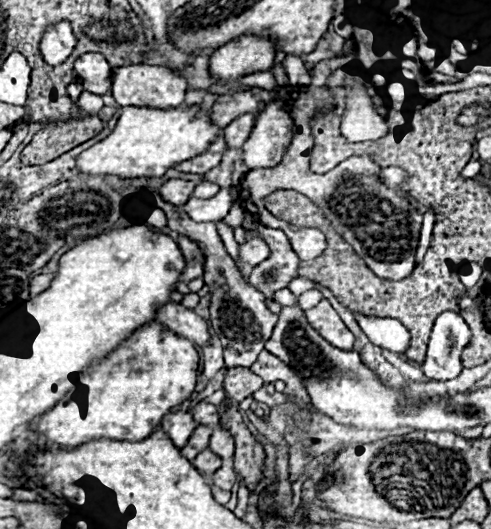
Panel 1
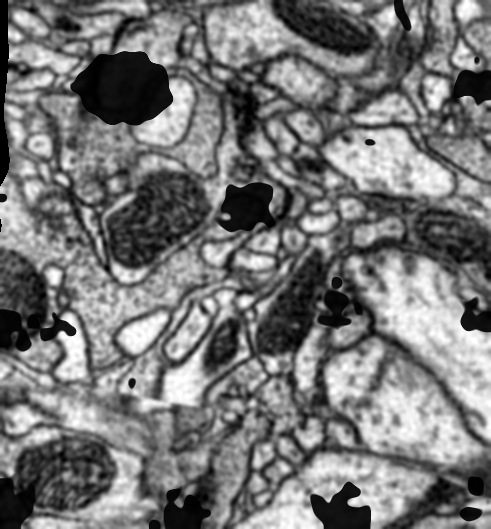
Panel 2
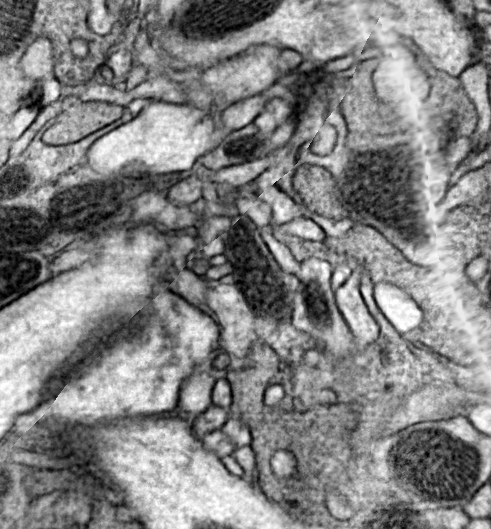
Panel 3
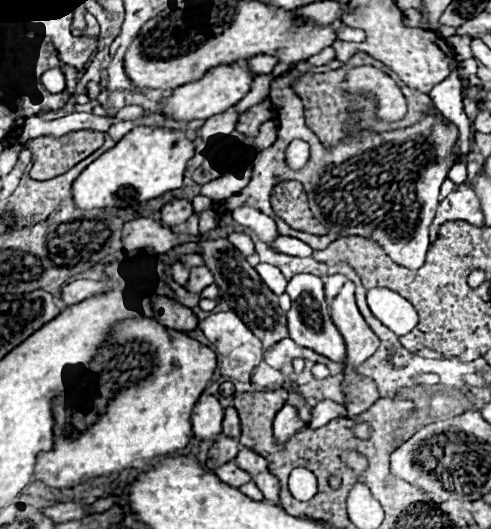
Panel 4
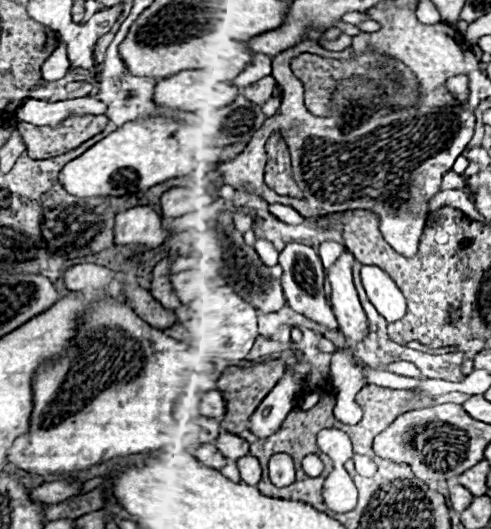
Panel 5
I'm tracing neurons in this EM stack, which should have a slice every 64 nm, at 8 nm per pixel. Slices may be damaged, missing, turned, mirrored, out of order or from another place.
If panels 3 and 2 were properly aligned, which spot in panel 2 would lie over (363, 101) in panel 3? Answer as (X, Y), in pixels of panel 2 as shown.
(202, 124)

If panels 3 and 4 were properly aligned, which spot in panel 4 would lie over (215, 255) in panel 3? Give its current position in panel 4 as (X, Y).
(206, 286)

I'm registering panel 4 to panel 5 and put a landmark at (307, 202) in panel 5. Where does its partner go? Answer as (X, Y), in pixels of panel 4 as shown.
(319, 231)

